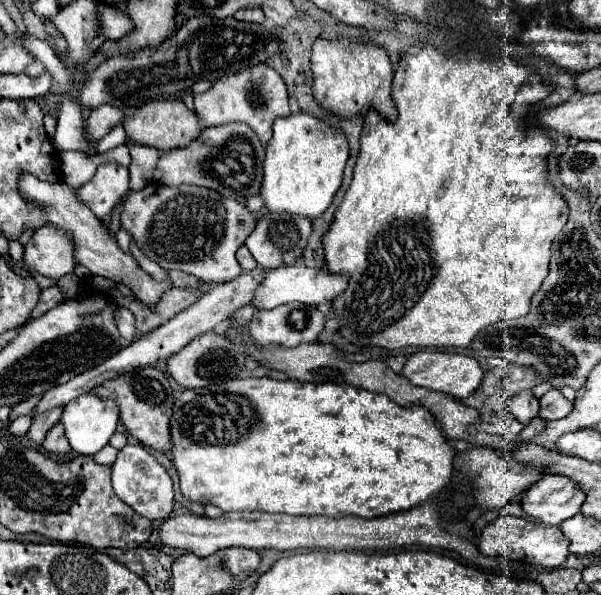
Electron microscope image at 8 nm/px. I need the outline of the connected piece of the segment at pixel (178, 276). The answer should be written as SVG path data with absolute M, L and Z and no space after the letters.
M167 271L169 273L169 279L173 281L175 287L197 287L197 279L193 279L193 275L185 275L183 271Z

